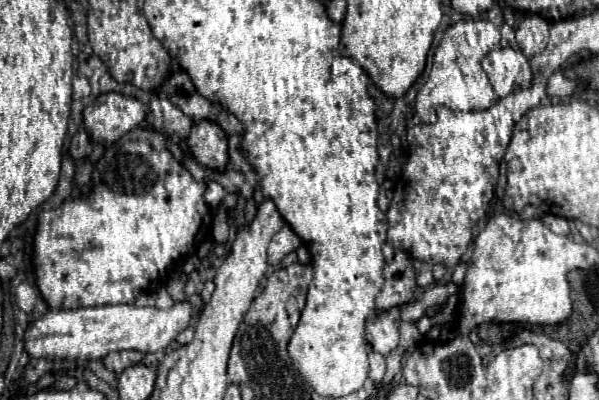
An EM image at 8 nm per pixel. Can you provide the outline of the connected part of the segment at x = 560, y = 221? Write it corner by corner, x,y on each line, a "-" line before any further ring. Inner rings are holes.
547,215
545,221
549,223
549,227
555,231
555,233
561,233
561,235
569,235
571,227
569,227
569,221
563,219
563,217
553,217
553,215

